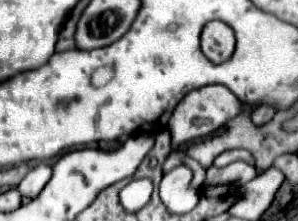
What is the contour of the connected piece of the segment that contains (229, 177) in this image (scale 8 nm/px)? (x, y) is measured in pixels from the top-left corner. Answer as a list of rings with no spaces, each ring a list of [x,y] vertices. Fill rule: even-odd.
[[[232,162],[224,168],[210,166],[206,170],[206,182],[204,184],[238,184],[244,186],[254,176],[258,176],[258,170],[246,162]]]

